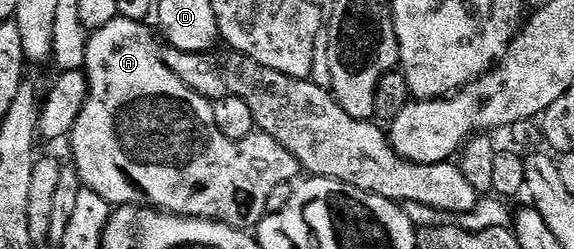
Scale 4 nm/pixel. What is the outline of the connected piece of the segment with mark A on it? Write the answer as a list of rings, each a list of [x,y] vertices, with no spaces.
[[[120,17],[107,21],[107,25],[96,28],[85,40],[85,80],[89,82],[89,91],[85,94],[85,101],[77,120],[73,123],[71,140],[73,139],[72,166],[77,170],[82,188],[93,190],[110,205],[140,205],[151,207],[158,211],[168,211],[171,215],[188,215],[190,219],[215,219],[219,223],[226,223],[238,229],[253,229],[265,218],[267,212],[267,197],[275,185],[292,184],[298,178],[299,168],[297,159],[283,145],[279,145],[269,135],[254,133],[246,139],[228,139],[213,123],[213,109],[210,100],[199,93],[195,93],[161,59],[161,51],[153,40],[151,32],[145,28],[146,24],[140,19],[122,19]]]

